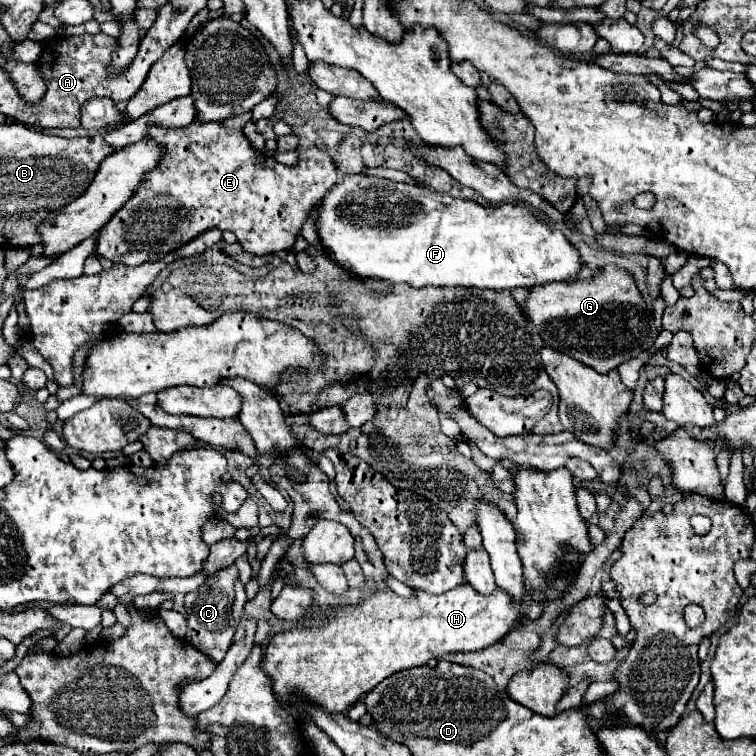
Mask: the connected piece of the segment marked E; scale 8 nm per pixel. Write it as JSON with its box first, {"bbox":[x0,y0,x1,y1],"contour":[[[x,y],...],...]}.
{"bbox":[96,122,338,266],"contour":[[[192,122],[190,126],[180,130],[152,128],[148,132],[148,138],[158,140],[168,150],[160,166],[150,172],[140,184],[138,192],[102,228],[96,246],[100,256],[126,266],[138,266],[142,262],[158,260],[166,252],[180,248],[182,244],[210,228],[234,232],[242,248],[250,254],[262,256],[270,252],[290,250],[294,248],[314,204],[324,198],[326,192],[338,182],[338,166],[328,152],[320,148],[308,148],[300,152],[294,166],[286,166],[254,150],[240,128],[224,128],[220,122]]]}

